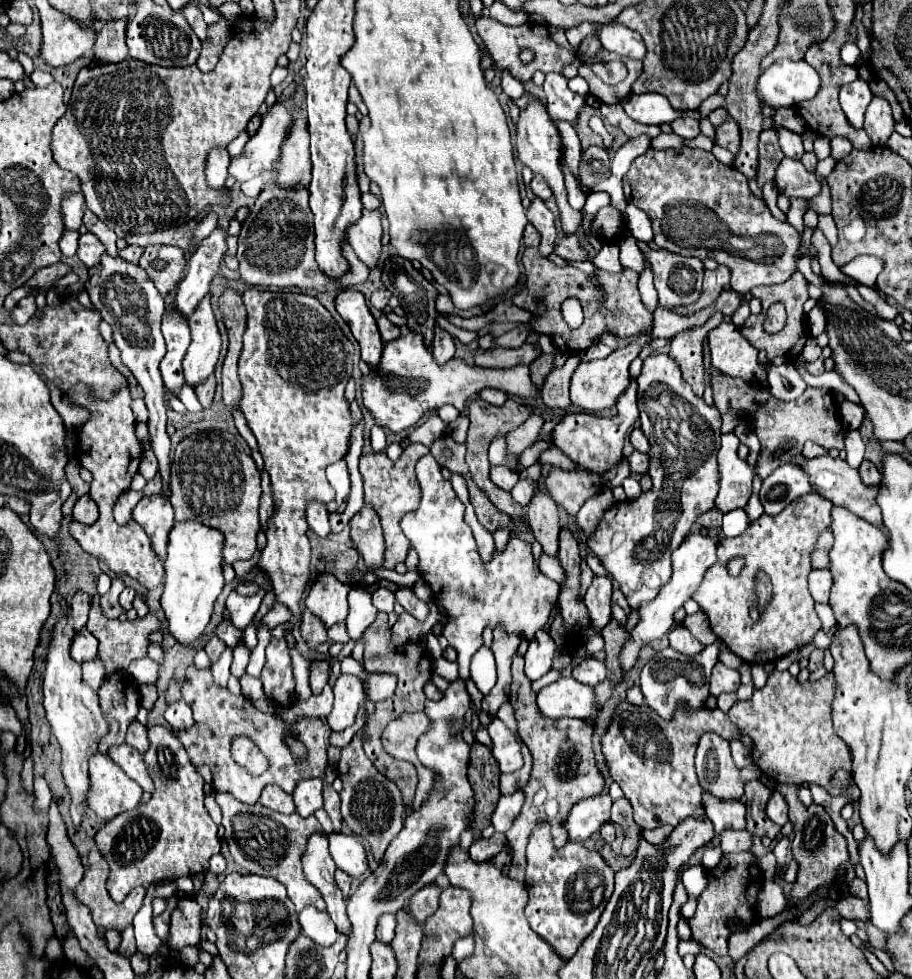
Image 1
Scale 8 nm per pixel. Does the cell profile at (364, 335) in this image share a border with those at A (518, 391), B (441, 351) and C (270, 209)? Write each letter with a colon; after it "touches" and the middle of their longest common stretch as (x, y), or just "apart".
A: touches (379, 357)
B: apart
C: touches (346, 288)

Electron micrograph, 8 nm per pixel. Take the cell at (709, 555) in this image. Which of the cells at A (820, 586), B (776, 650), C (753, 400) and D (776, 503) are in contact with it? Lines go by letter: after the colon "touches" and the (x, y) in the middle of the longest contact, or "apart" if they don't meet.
A: apart
B: touches (707, 569)
C: apart
D: apart

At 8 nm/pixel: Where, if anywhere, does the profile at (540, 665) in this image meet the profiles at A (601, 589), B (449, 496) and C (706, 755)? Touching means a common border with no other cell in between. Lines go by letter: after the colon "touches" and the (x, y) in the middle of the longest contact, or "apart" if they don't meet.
A: apart
B: touches (535, 635)
C: apart

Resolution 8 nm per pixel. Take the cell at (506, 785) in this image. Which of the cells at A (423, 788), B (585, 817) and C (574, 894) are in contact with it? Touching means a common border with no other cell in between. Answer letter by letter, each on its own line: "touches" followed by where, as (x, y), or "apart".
A: apart
B: apart
C: apart

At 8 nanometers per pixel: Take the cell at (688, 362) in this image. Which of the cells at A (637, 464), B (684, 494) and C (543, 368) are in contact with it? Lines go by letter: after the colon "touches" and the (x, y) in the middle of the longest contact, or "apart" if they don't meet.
A: apart
B: touches (683, 377)
C: apart

